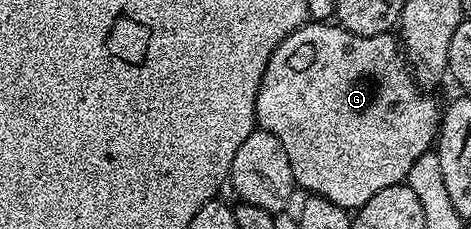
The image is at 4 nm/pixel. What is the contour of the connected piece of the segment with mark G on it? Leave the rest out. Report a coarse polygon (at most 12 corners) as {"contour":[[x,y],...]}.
{"contour":[[312,21],[256,124],[305,194],[357,211],[442,109],[392,33]]}

